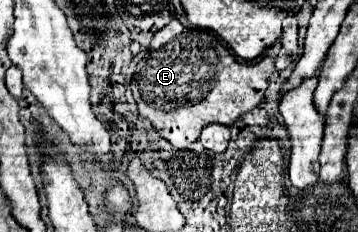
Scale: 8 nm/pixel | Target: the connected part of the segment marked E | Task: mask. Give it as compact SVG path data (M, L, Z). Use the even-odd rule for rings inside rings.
M172 20L162 30L158 30L152 38L150 56L142 58L136 66L136 76L132 80L132 94L138 104L138 112L152 122L158 134L168 140L172 146L190 146L198 140L200 132L208 124L224 124L230 126L240 120L248 110L256 108L264 100L264 92L268 88L268 78L274 72L274 60L264 56L262 60L242 62L236 58L228 46L222 46L222 38L214 32L190 30L182 26L178 20Z

